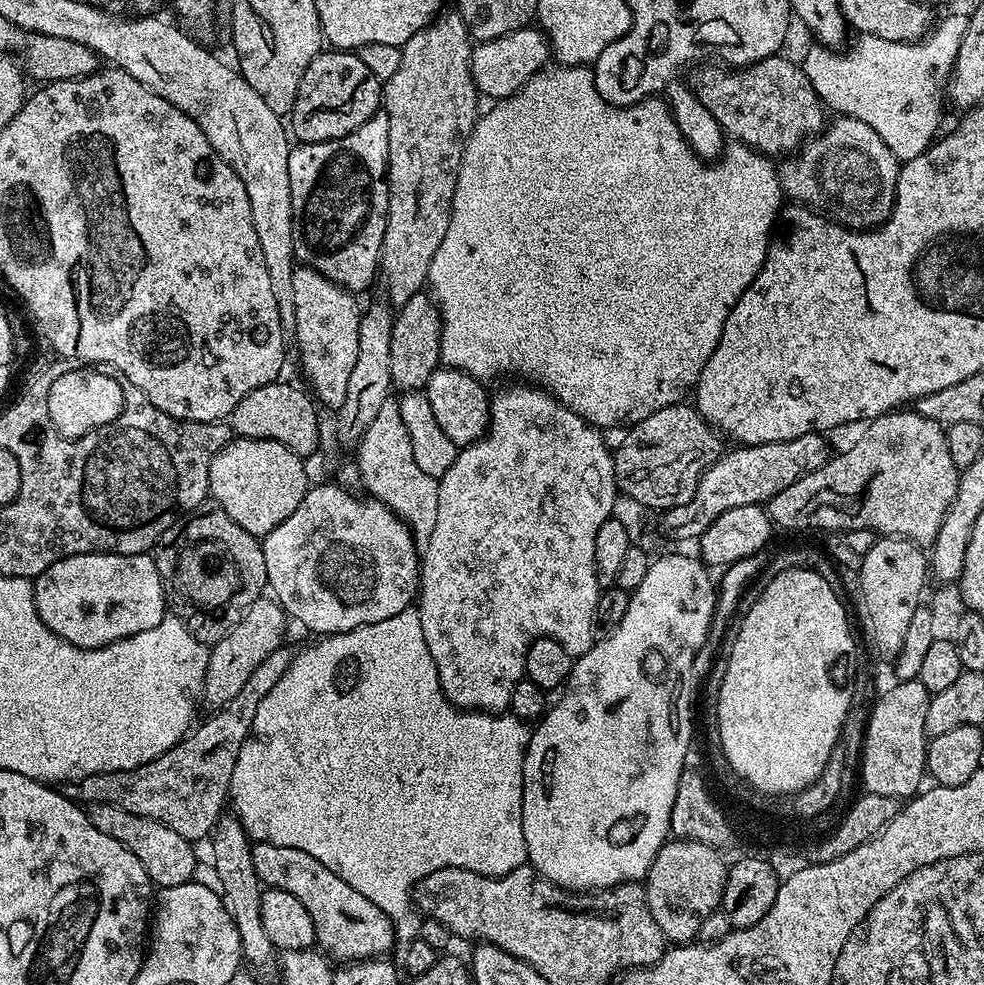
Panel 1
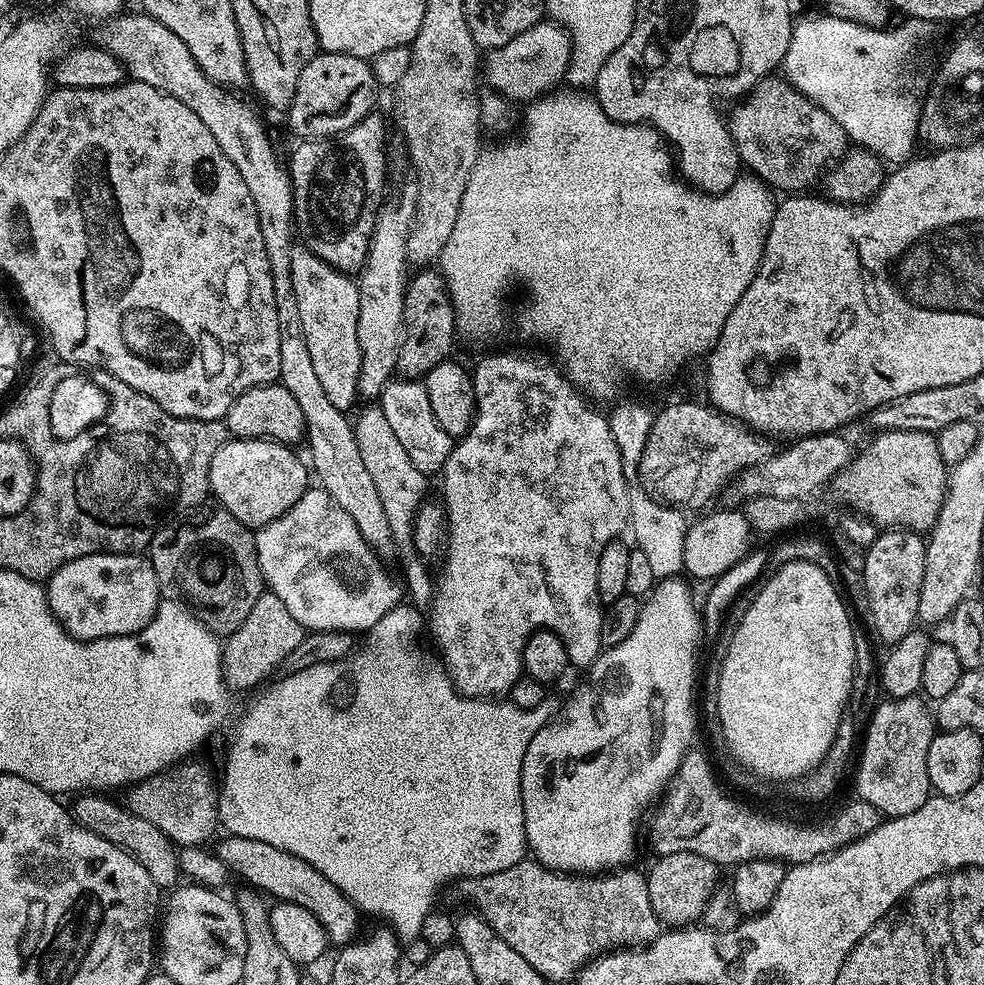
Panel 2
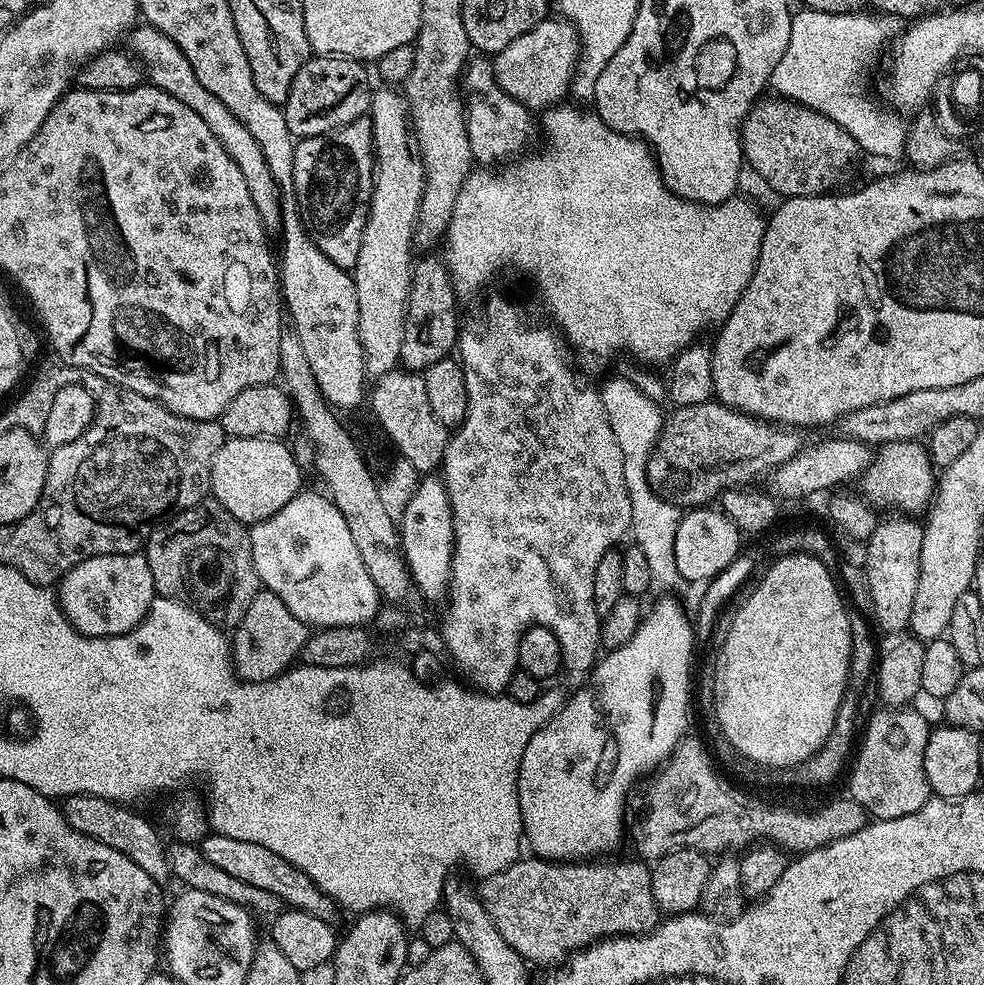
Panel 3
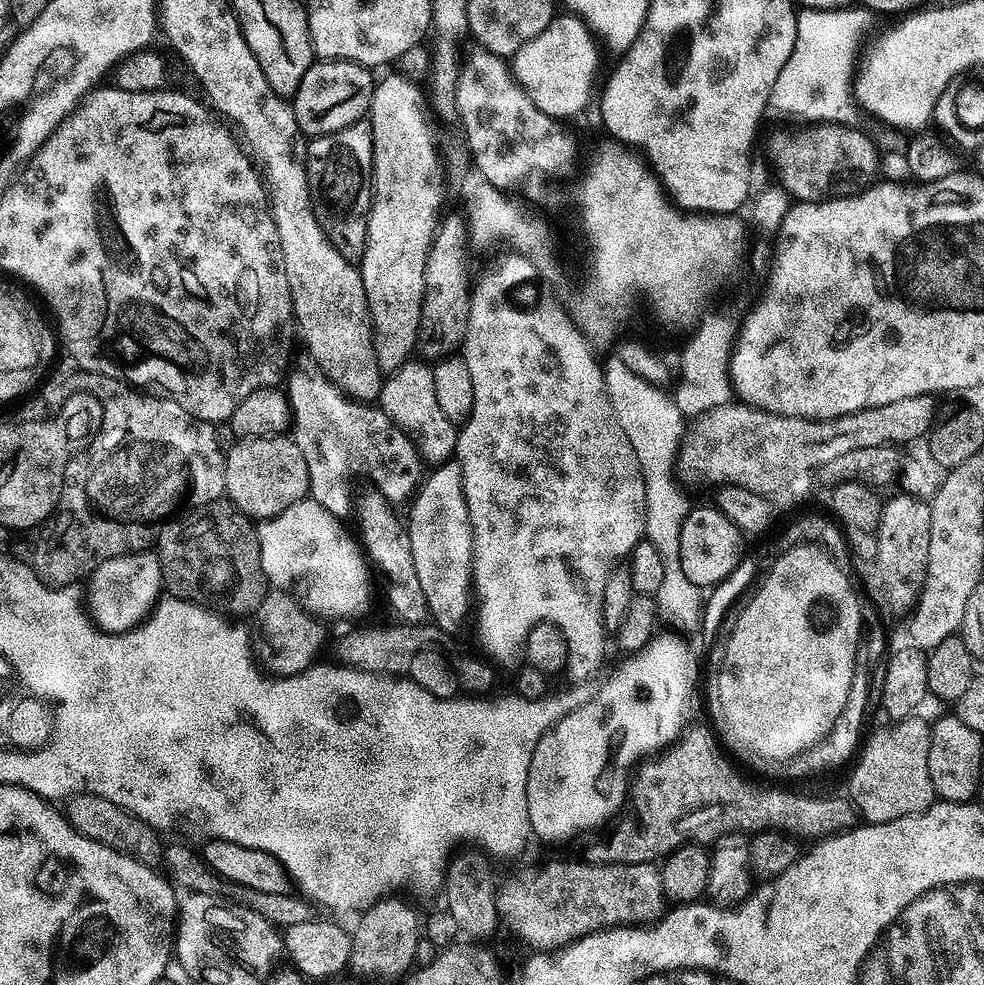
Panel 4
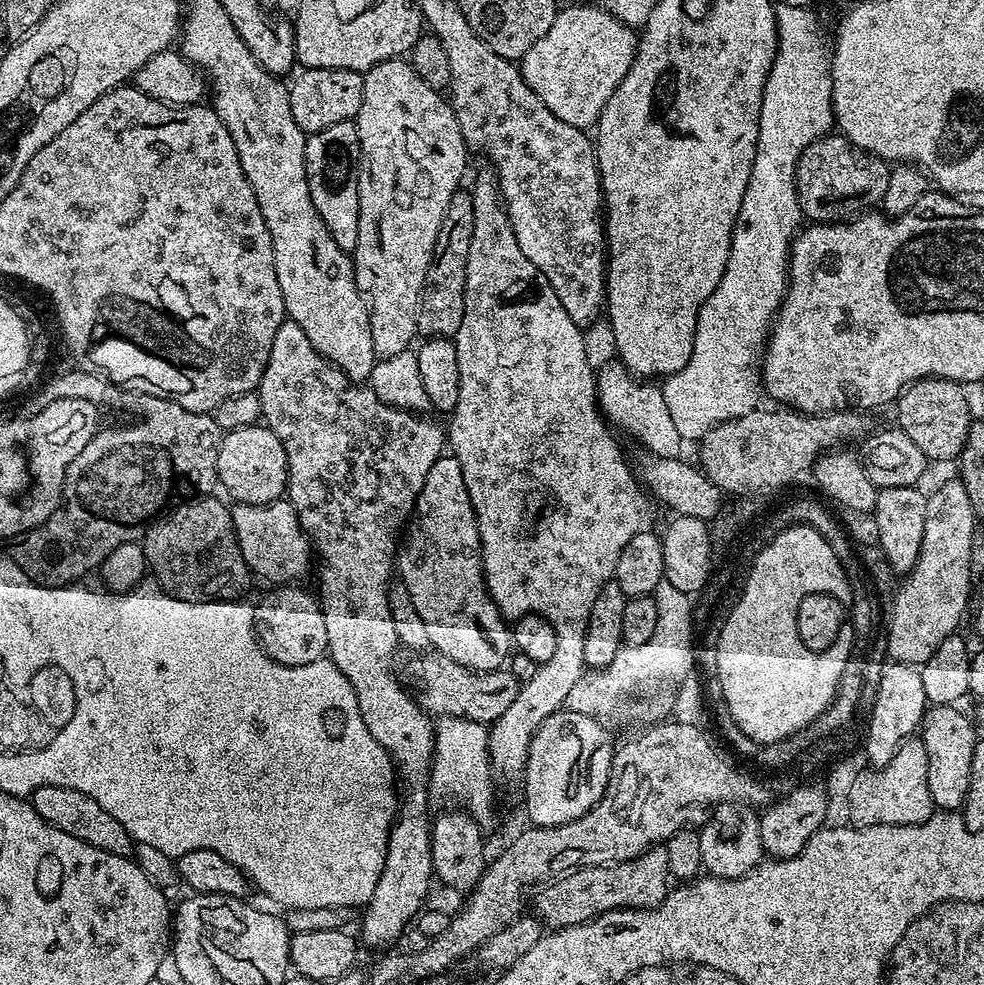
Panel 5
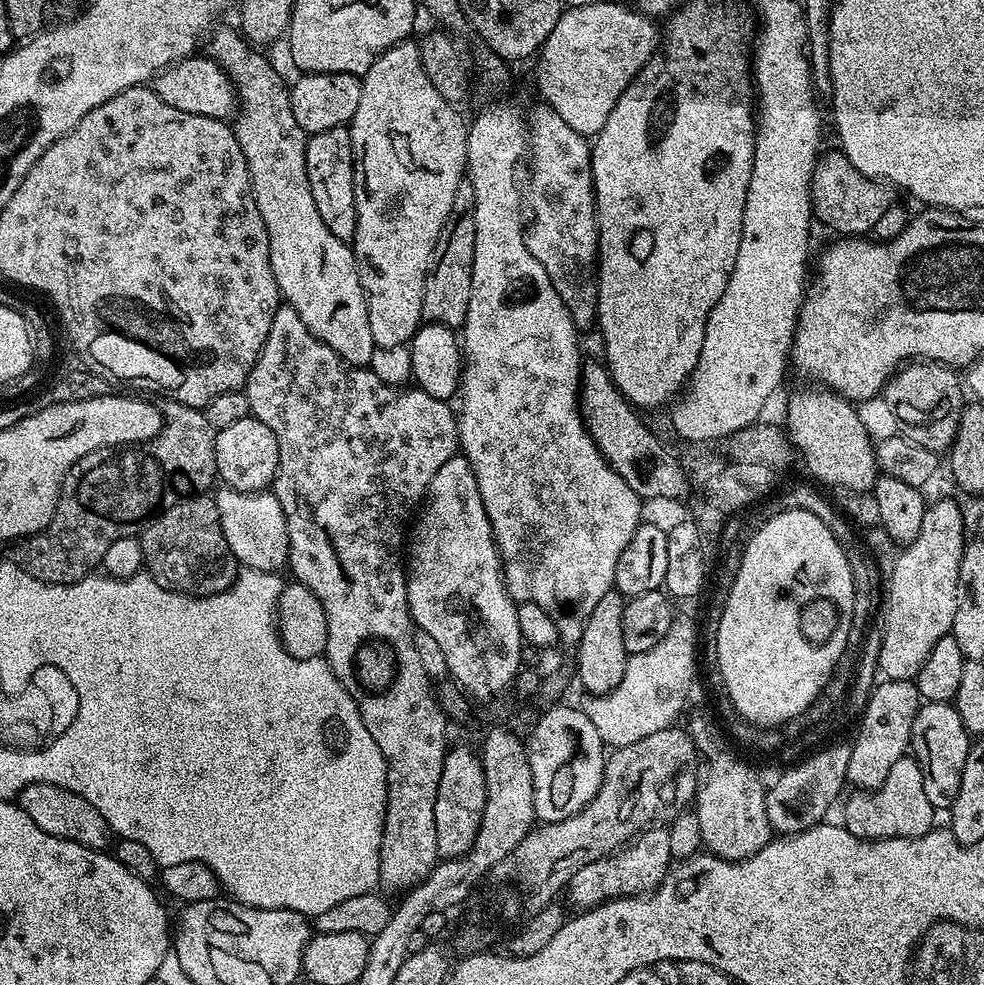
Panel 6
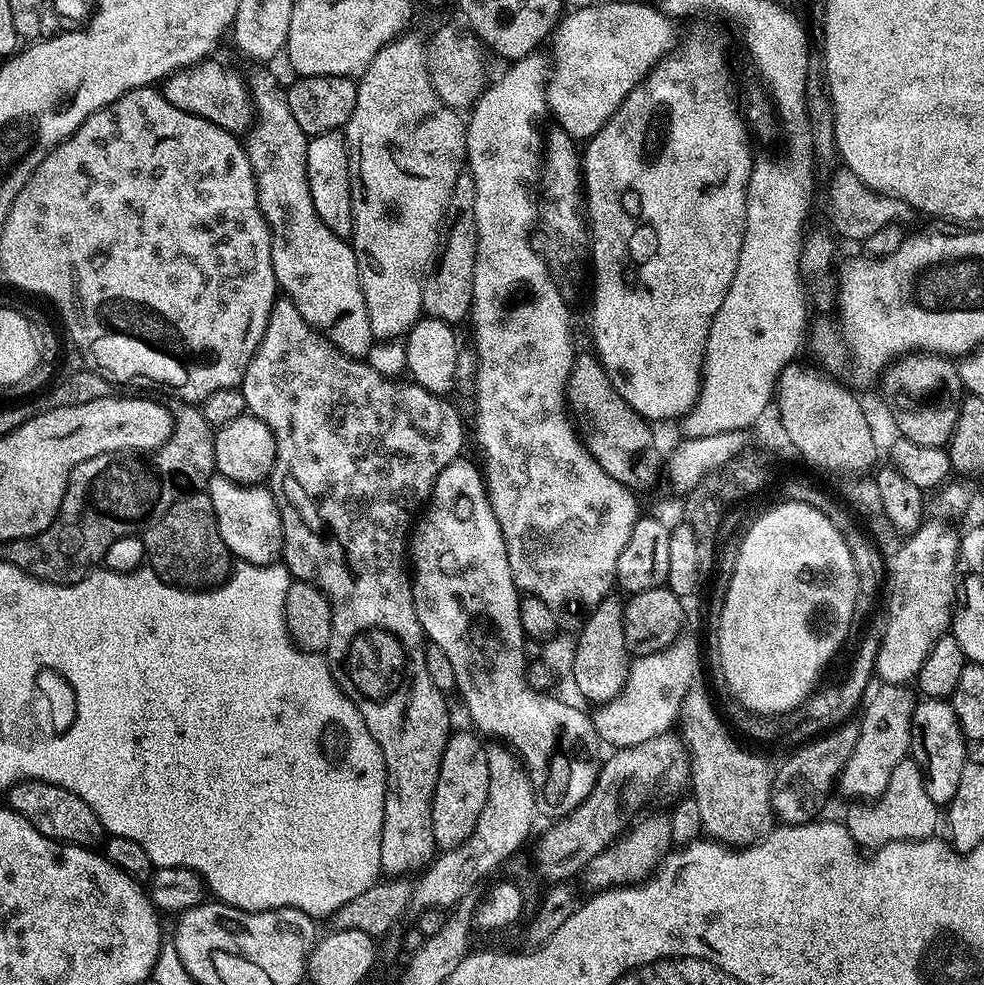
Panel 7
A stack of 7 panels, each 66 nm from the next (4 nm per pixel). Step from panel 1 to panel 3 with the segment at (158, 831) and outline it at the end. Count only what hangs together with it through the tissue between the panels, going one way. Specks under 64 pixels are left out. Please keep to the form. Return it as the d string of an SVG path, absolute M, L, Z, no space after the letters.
M70 796L63 801L62 811L64 817L82 834L126 854L150 878L158 882L164 882L164 879L170 876L169 867L169 849L166 847L166 841L156 833L156 828L144 816L139 816L136 812L131 812L131 807L115 800L98 798L97 796Z

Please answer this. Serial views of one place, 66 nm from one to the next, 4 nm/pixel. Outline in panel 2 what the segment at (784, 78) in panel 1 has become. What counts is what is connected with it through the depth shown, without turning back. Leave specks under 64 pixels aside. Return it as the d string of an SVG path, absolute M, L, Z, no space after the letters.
M772 74L758 81L741 100L744 101L726 120L740 163L773 189L781 188L781 193L803 193L807 189L804 187L816 175L821 175L820 167L845 151L844 128L779 75Z

